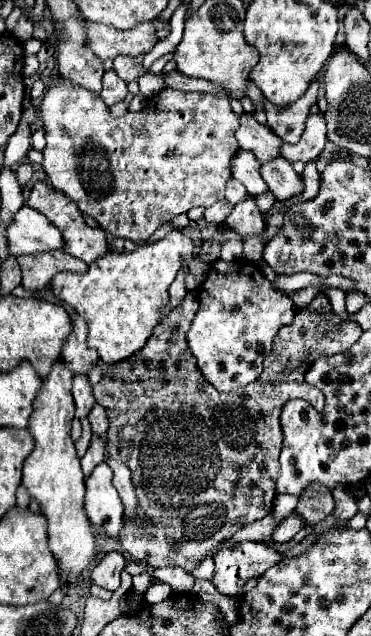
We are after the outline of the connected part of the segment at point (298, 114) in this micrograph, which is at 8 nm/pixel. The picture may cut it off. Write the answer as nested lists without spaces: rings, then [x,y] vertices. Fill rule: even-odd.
[[[318,78],[308,86],[300,100],[288,104],[288,108],[280,108],[268,100],[264,100],[264,112],[268,116],[270,128],[288,144],[298,144],[300,134],[304,130],[304,120],[310,114],[312,104],[318,100]]]

